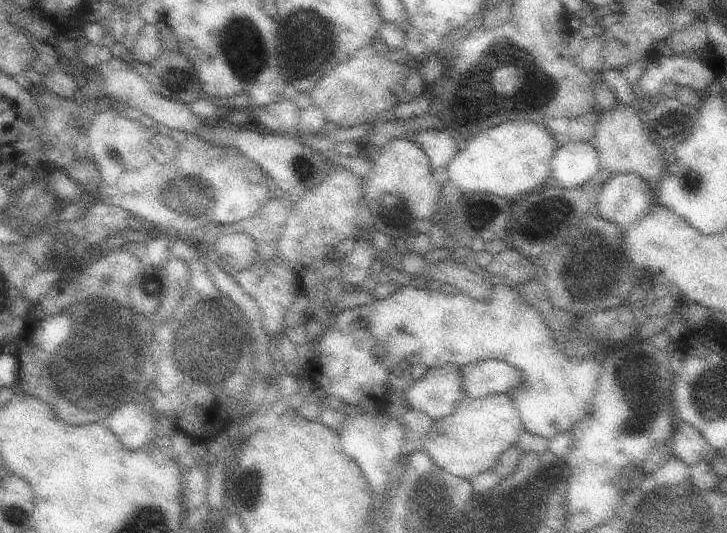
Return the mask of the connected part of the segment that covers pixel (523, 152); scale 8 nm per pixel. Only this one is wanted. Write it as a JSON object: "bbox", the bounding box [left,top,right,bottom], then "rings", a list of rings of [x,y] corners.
{"bbox":[445,122,557,200],"rings":[[[503,122],[459,144],[455,158],[445,170],[449,182],[461,190],[461,196],[497,194],[507,200],[517,200],[545,182],[551,182],[551,160],[557,144],[551,132],[539,122]]]}

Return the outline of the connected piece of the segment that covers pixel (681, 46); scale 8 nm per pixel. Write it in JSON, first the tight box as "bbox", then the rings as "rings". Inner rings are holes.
{"bbox":[665,16,709,56],"rings":[[[697,16],[687,28],[671,32],[671,36],[665,40],[665,44],[671,48],[671,52],[675,56],[681,56],[681,54],[697,56],[709,44],[707,26],[705,26],[703,18]]]}

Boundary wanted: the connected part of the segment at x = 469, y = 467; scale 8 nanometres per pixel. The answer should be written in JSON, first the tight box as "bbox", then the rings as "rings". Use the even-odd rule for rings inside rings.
{"bbox":[419,394,525,480],"rings":[[[491,394],[485,398],[465,398],[457,402],[457,408],[451,416],[433,420],[431,430],[419,442],[419,450],[423,448],[431,460],[457,478],[471,480],[475,474],[485,470],[493,470],[497,466],[501,454],[507,448],[517,446],[519,436],[525,432],[523,422],[519,418],[519,410],[509,394]]]}

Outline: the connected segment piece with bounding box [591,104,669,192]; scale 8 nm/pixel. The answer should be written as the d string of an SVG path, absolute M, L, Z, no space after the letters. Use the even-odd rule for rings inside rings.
M615 104L607 112L599 110L595 106L595 114L597 114L597 124L595 124L591 144L599 154L601 178L633 172L633 174L639 174L651 186L651 192L653 192L653 188L657 186L657 182L659 182L659 178L661 178L661 174L665 170L669 154L663 152L663 148L659 148L649 138L649 132L643 128L641 118L637 116L637 110L627 106L627 104Z

